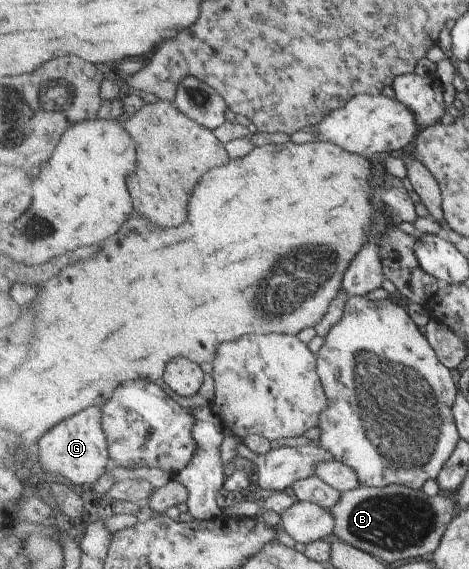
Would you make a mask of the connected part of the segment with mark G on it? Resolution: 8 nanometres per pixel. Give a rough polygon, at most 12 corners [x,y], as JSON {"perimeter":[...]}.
{"perimeter":[[97,405],[44,434],[39,468],[91,486],[111,460]]}

